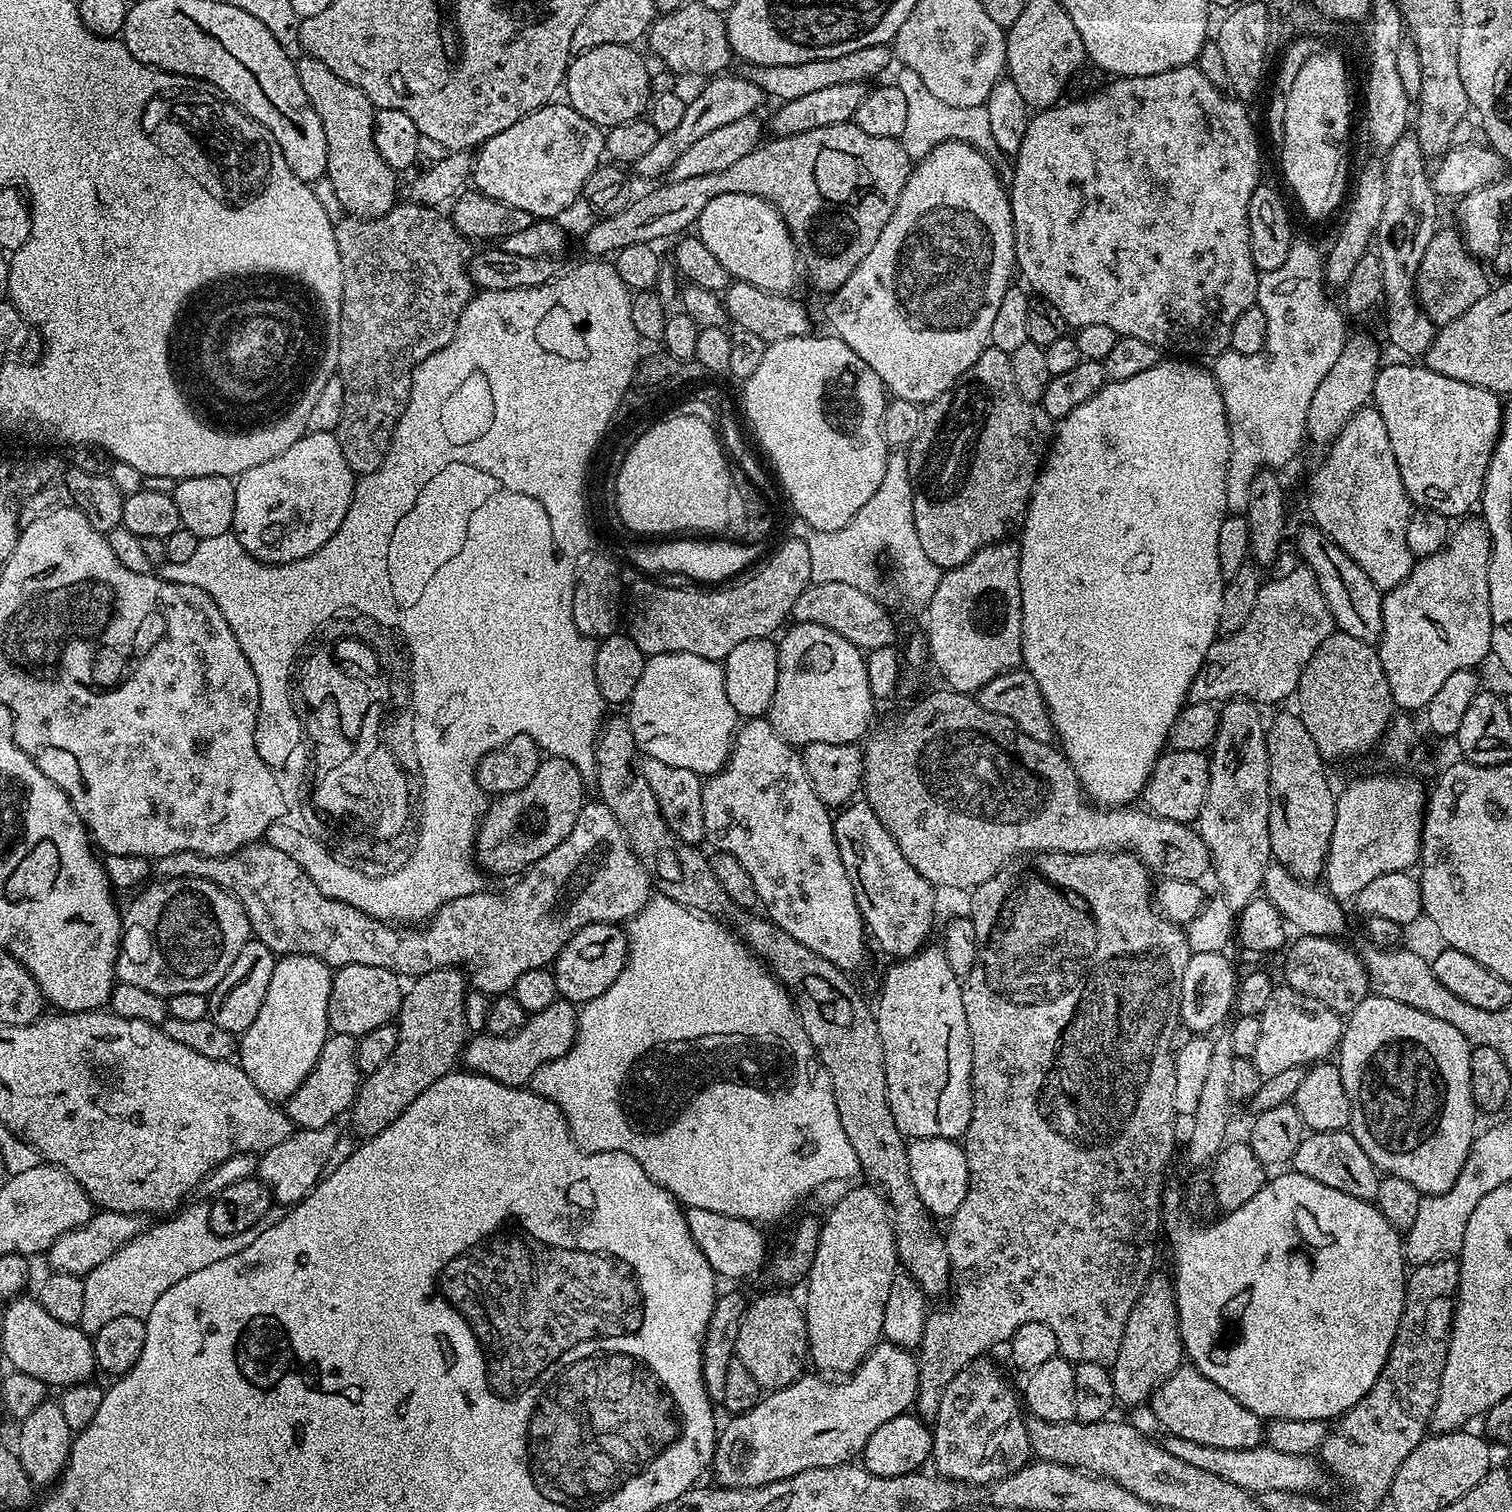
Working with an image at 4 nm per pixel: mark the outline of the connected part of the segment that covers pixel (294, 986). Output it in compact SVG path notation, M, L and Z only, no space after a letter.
M282 956L274 966L274 978L270 978L270 986L266 990L266 998L262 1002L262 1010L258 1010L258 1018L250 1022L250 1026L238 1040L238 1063L240 1069L262 1090L266 1099L273 1102L287 1102L302 1086L306 1074L314 1070L318 1062L318 1054L322 1054L322 1046L328 1041L328 1003L330 1002L330 986L334 972L328 965L313 956Z

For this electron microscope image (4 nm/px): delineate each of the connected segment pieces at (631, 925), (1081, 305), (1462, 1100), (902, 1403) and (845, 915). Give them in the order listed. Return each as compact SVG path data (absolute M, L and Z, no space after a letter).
M659 894L653 895L645 908L642 909L637 916L633 916L631 920L627 921L626 931L628 933L628 965L624 967L622 974L620 974L614 982L614 986L610 986L610 990L606 990L606 994L602 994L598 998L586 1002L579 1009L576 1040L572 1044L572 1049L562 1058L552 1060L550 1063L542 1065L542 1067L532 1075L530 1081L531 1091L538 1093L539 1096L545 1096L550 1102L554 1102L560 1107L568 1123L572 1141L574 1141L583 1152L625 1152L626 1154L630 1154L630 1158L634 1158L638 1162L638 1166L642 1166L642 1170L646 1170L646 1174L650 1179L658 1186L665 1188L669 1194L675 1196L681 1205L687 1206L688 1208L714 1210L718 1214L726 1214L739 1220L751 1220L760 1226L772 1224L775 1220L782 1219L803 1196L810 1195L815 1188L820 1188L823 1184L830 1183L831 1180L848 1180L852 1175L857 1175L857 1173L860 1172L858 1154L854 1150L854 1146L850 1146L850 1138L846 1138L846 1130L842 1130L842 1122L838 1118L838 1106L834 1102L834 1090L830 1082L830 1074L817 1058L816 1051L810 1042L810 1038L806 1034L806 1030L800 1025L800 1016L796 1013L794 1001L792 997L789 996L788 989L768 971L765 965L761 964L760 961L753 956L748 945L736 935L735 931L733 931L727 923L721 922L719 919L694 912L692 909Z
M1196 66L1175 68L1149 76L1122 76L1111 82L1113 84L1109 88L1085 100L1072 100L1069 104L1061 102L1037 111L1029 119L1026 138L1022 138L1022 146L1014 157L1016 169L1012 172L1012 184L1010 180L1012 221L1016 231L1016 268L1019 275L1020 272L1024 275L1023 283L1039 299L1057 308L1069 329L1078 330L1091 324L1110 326L1117 337L1142 338L1142 342L1150 342L1155 348L1169 348L1172 354L1183 354L1188 358L1215 358L1221 352L1229 351L1230 330L1234 322L1238 322L1242 310L1256 304L1258 273L1254 258L1250 258L1248 229L1250 194L1254 194L1256 185L1262 180L1256 128L1244 109L1247 108L1245 101L1214 86Z
M1369 994L1362 1002L1358 1002L1358 1006L1353 1012L1347 1013L1346 1016L1344 1033L1338 1049L1338 1063L1342 1074L1342 1086L1346 1086L1346 1098L1350 1098L1352 1137L1358 1142L1358 1146L1362 1146L1362 1150L1366 1150L1366 1154L1370 1154L1370 1162L1374 1162L1377 1170L1390 1176L1403 1178L1405 1182L1410 1182L1410 1186L1414 1186L1426 1196L1437 1196L1443 1192L1449 1192L1454 1186L1454 1182L1458 1182L1458 1174L1462 1174L1462 1166L1470 1154L1473 1139L1478 1132L1478 1127L1476 1128L1478 1109L1472 1100L1472 1091L1470 1090L1470 1054L1472 1049L1473 1045L1469 1044L1468 1039L1462 1034L1458 1034L1458 1030L1454 1030L1454 1026L1450 1026L1450 1022L1442 1022L1442 1018L1434 1018L1414 1006L1394 1002L1394 998L1382 998L1375 994Z
M881 1342L873 1348L872 1353L865 1358L856 1371L845 1375L837 1384L831 1384L831 1379L825 1378L823 1375L805 1374L797 1378L790 1386L778 1388L769 1391L767 1395L761 1398L749 1412L742 1412L731 1417L732 1421L728 1425L719 1429L716 1438L716 1452L712 1455L710 1472L716 1475L715 1483L722 1488L761 1488L770 1482L778 1482L790 1478L794 1474L802 1474L811 1468L825 1468L826 1466L838 1466L839 1464L847 1464L855 1461L857 1457L863 1453L866 1442L870 1442L870 1434L874 1434L874 1430L878 1430L878 1426L882 1426L882 1422L890 1422L890 1418L895 1416L903 1416L916 1403L916 1391L920 1385L920 1366L917 1357L913 1355L909 1349L899 1348L897 1344L889 1344Z
M766 718L745 719L739 725L734 737L728 763L719 772L703 781L702 818L704 819L705 837L709 841L712 839L719 851L734 854L734 858L738 858L738 862L742 862L742 866L746 866L746 874L750 874L750 878L754 882L754 890L758 890L758 901L762 908L764 904L765 910L763 909L763 911L766 913L767 919L771 920L773 924L777 924L782 930L786 930L786 934L790 934L790 938L802 942L802 946L814 950L814 954L834 962L834 966L838 966L846 973L855 973L855 968L864 960L866 929L862 914L858 910L854 886L850 882L850 878L846 874L846 866L842 866L842 858L838 854L838 842L834 838L834 830L832 829L833 817L830 815L828 805L820 801L818 794L814 794L814 786L810 786L810 778L806 774L803 755L793 745L787 744L778 734L778 730L774 730L774 726Z

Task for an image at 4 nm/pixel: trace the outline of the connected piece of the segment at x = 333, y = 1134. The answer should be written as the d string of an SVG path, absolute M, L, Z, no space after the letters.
M336 1124L321 1128L296 1128L286 1142L278 1142L278 1146L266 1150L259 1157L258 1178L268 1187L275 1203L293 1206L311 1194L321 1181L322 1168L329 1161L329 1153L332 1153L334 1142L341 1133Z

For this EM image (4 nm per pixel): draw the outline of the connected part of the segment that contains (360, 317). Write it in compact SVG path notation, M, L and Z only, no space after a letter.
M397 203L396 207L391 208L386 215L379 216L373 220L345 218L335 221L334 224L336 241L338 242L338 254L342 262L342 302L340 303L340 337L338 338L336 371L344 391L342 422L338 422L335 434L338 438L338 446L342 446L342 454L346 457L346 462L351 466L353 472L357 474L367 474L378 470L378 466L382 466L382 462L388 453L388 448L392 444L392 435L396 433L398 422L402 418L405 406L408 405L408 399L412 393L412 376L424 360L429 360L440 348L444 348L452 341L462 310L466 310L466 306L472 301L474 295L474 285L472 279L468 277L469 241L464 239L464 236L453 226L451 219L445 213L444 216L440 213L443 211L426 204L407 203Z

